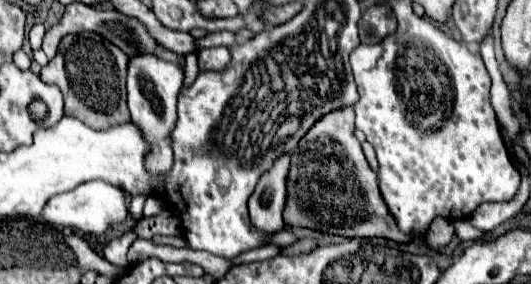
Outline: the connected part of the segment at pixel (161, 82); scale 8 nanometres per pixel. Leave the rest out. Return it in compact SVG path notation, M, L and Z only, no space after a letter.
M131 56L127 66L127 106L131 120L145 132L145 138L153 144L153 152L145 158L149 172L165 172L173 166L173 152L169 148L169 134L177 120L177 94L183 88L185 70L179 64L161 60L157 56Z

